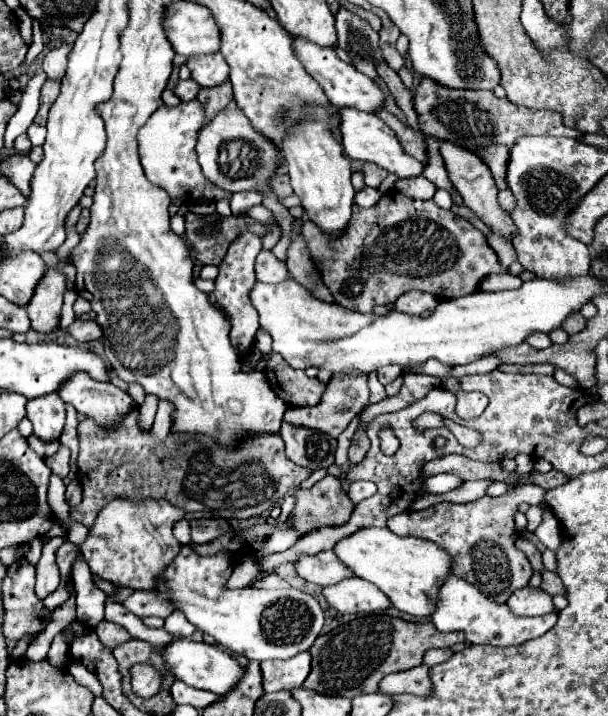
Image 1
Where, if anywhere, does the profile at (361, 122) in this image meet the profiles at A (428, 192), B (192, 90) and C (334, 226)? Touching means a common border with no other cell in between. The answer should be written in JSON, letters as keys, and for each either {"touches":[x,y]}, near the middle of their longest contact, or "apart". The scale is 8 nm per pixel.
{"A":{"touches":[410,178]},"B":"apart","C":{"touches":[342,147]}}

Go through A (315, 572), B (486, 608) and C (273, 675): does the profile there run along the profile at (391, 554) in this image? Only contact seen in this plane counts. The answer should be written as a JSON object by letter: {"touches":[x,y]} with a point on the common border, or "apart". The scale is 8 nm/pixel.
{"A":{"touches":[343,562]},"B":{"touches":[438,596]},"C":"apart"}

